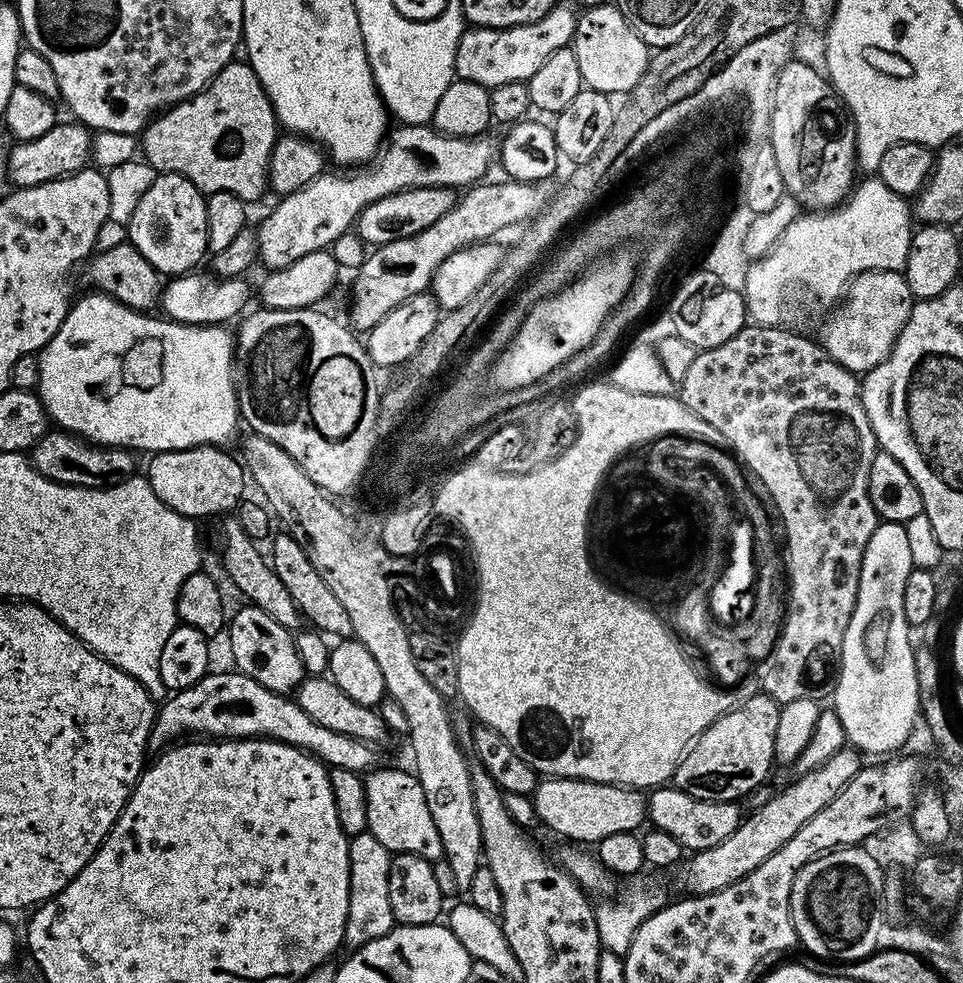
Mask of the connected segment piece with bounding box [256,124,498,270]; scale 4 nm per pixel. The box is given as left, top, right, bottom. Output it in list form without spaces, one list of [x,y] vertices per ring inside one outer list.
[[[422,124],[393,127],[380,151],[366,166],[345,171],[348,172],[345,176],[335,176],[331,170],[325,170],[310,182],[310,186],[302,186],[302,190],[275,201],[276,209],[256,228],[259,263],[264,263],[265,269],[275,270],[311,252],[331,249],[339,236],[355,225],[360,212],[366,210],[370,202],[378,202],[378,198],[422,186],[464,190],[483,181],[488,167],[498,156],[497,145],[488,139],[487,135],[467,140],[444,136],[435,128]]]

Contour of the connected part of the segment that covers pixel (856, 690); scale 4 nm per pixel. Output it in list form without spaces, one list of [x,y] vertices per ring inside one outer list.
[[[881,521],[870,536],[863,551],[862,570],[859,572],[858,598],[850,625],[843,635],[840,670],[832,691],[832,706],[846,730],[848,744],[857,751],[868,754],[892,754],[910,736],[920,718],[920,695],[918,694],[916,650],[910,644],[912,629],[903,613],[903,588],[914,568],[912,553],[905,525]]]

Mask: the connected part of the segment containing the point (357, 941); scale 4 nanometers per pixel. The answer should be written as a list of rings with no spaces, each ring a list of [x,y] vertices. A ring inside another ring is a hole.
[[[368,831],[351,837],[348,842],[348,853],[350,854],[350,898],[346,910],[346,926],[344,927],[344,944],[349,949],[361,948],[366,942],[374,938],[382,938],[382,934],[390,934],[392,928],[397,927],[394,918],[394,910],[390,910],[390,862],[393,853],[378,842]]]

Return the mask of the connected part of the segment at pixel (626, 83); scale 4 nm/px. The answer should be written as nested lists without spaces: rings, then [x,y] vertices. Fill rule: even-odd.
[[[612,2],[596,4],[593,8],[586,9],[584,13],[582,11],[579,13],[576,33],[572,36],[570,46],[574,50],[574,54],[578,54],[578,67],[582,70],[585,85],[609,94],[617,94],[616,92],[627,94],[634,89],[638,80],[642,78],[650,57],[648,43],[637,34],[634,26],[630,26],[630,22],[622,14],[622,10]]]

